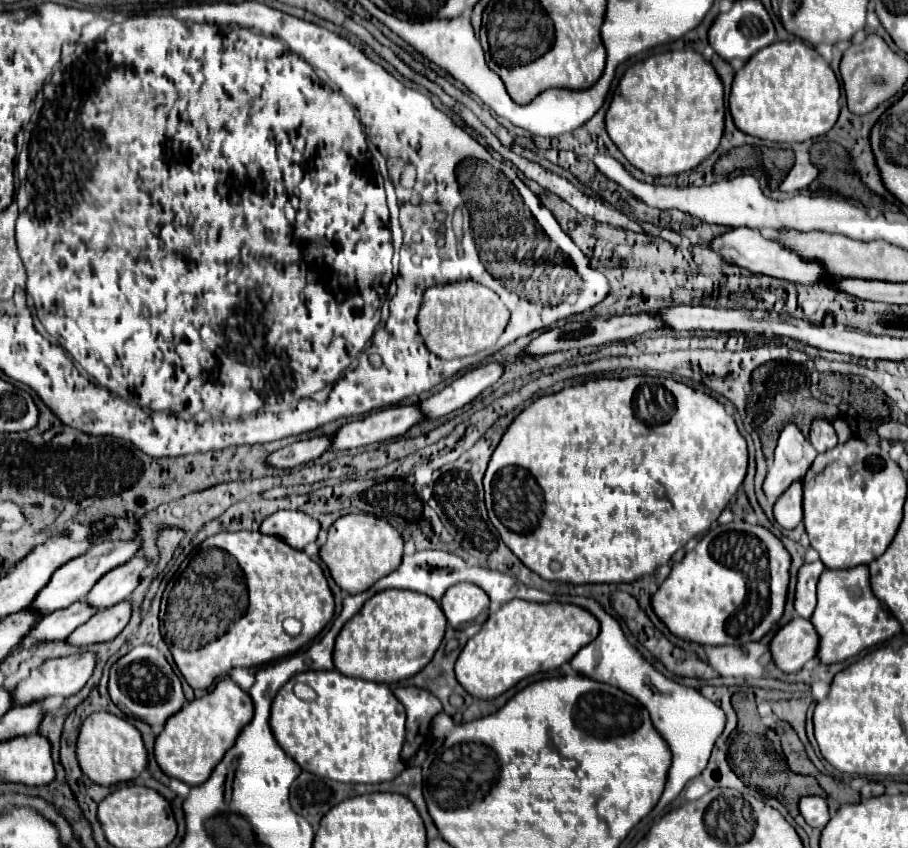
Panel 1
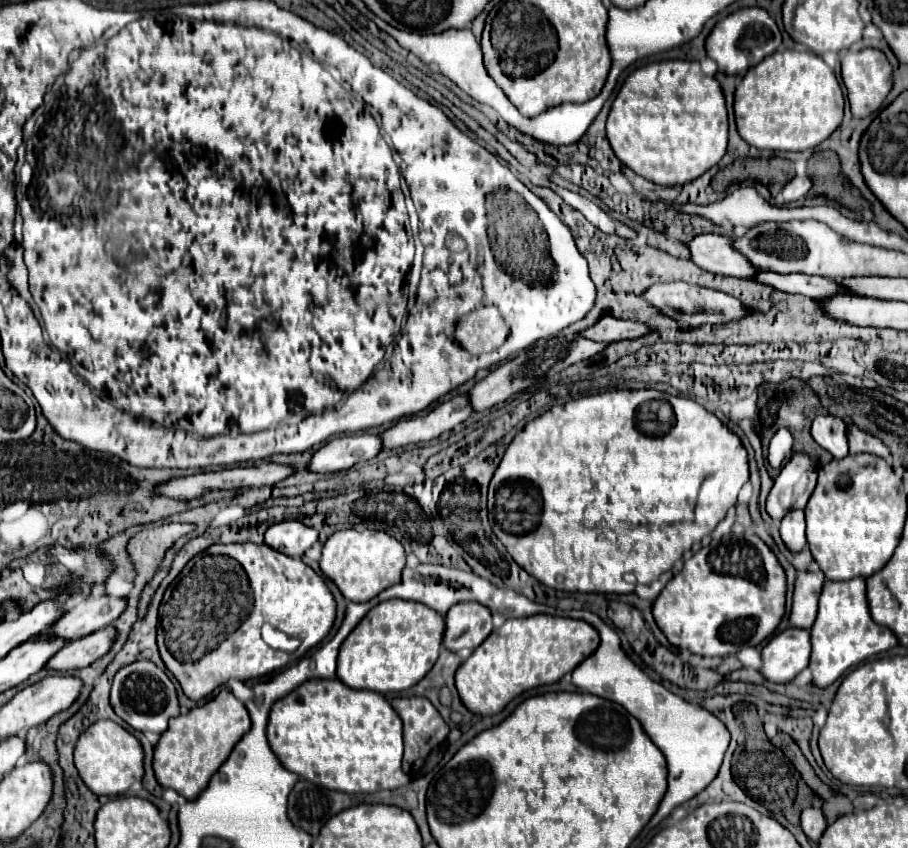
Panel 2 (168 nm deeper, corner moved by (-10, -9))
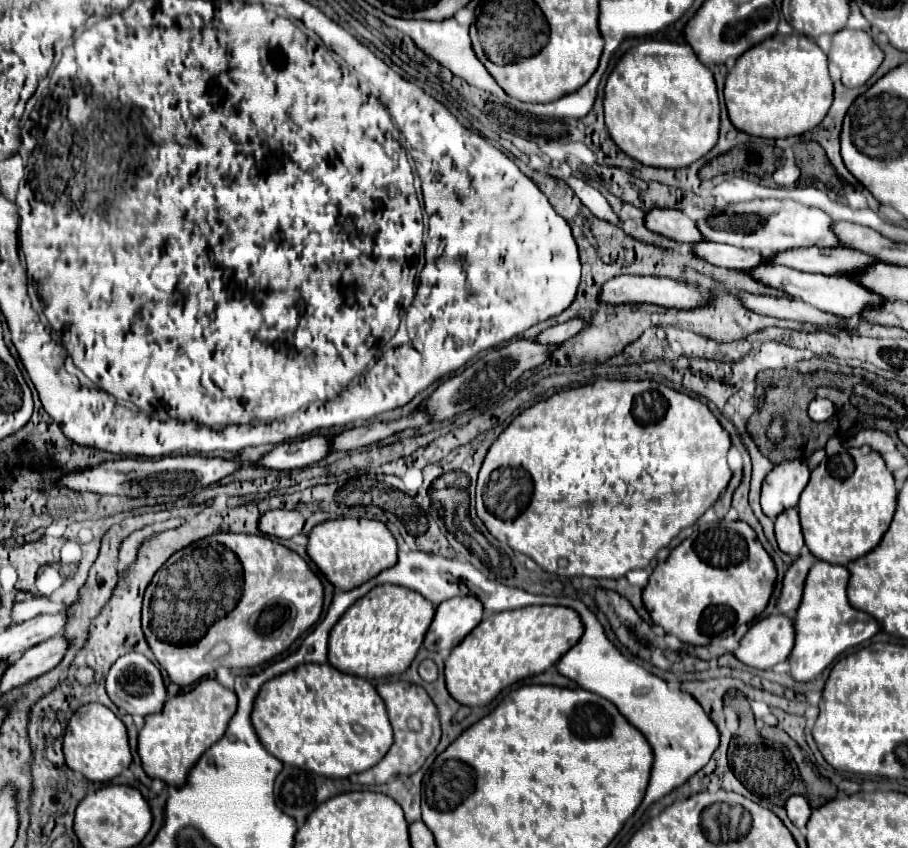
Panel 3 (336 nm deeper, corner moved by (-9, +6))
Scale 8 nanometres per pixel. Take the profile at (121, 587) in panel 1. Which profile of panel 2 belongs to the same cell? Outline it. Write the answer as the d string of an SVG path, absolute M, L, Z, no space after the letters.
M90 595L84 603L76 609L64 613L60 619L46 629L46 637L58 637L64 643L70 643L78 637L86 637L118 619L124 611L126 601L122 597L104 597L104 595Z

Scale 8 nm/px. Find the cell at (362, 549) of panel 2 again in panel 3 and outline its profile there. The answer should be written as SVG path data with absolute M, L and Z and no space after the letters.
M335 518L317 524L309 534L307 552L325 578L343 590L353 590L397 562L397 542L383 522L369 518Z

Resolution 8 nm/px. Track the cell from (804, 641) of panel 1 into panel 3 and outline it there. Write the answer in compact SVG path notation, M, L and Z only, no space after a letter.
M771 614L751 624L735 656L753 668L769 670L789 658L795 644L795 622L785 614Z

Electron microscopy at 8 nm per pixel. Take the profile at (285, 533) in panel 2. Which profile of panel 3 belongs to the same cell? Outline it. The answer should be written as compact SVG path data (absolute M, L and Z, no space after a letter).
M269 510L259 520L259 530L267 536L293 538L303 530L305 518L297 510Z

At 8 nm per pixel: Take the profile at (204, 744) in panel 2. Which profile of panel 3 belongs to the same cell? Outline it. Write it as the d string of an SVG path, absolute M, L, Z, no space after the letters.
M207 678L199 682L191 692L167 700L163 712L147 716L145 726L139 732L137 752L141 756L143 770L151 778L159 778L169 786L183 786L187 782L189 770L197 764L201 754L209 750L217 740L221 740L235 712L235 692L219 684L215 678Z

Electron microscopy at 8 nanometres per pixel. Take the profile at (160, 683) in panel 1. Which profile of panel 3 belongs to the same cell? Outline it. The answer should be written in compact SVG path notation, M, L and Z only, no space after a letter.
M129 652L129 654L117 658L105 678L105 684L107 684L107 694L109 694L111 702L117 708L123 708L131 716L159 714L167 700L167 688L163 684L163 676L161 676L159 668L149 658L141 656L139 652Z

